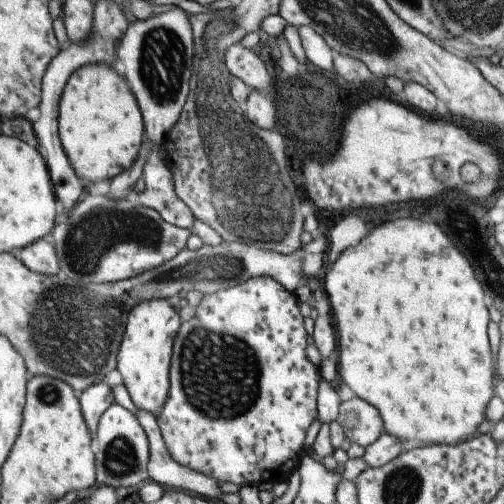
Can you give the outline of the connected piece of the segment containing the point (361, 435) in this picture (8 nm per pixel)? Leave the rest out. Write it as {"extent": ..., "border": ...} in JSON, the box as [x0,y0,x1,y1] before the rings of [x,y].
{"extent":[336,396,382,447],"border":[[[357,396],[340,401],[336,421],[347,443],[355,442],[366,447],[382,433],[382,420],[377,409]]]}

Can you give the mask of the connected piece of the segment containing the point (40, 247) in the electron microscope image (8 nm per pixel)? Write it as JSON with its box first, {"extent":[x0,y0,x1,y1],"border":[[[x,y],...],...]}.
{"extent":[20,239,62,275],"border":[[[39,239],[37,243],[23,247],[20,251],[20,259],[36,273],[62,275],[56,247],[45,240]]]}

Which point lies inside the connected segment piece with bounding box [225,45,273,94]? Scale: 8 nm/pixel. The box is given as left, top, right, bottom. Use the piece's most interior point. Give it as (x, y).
(242, 63)

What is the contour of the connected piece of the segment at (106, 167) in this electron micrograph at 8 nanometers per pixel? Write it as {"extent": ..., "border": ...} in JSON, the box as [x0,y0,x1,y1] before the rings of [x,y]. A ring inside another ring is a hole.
{"extent":[60,63,146,182],"border":[[[91,63],[78,68],[61,94],[60,137],[67,156],[76,173],[85,182],[99,182],[116,176],[134,166],[146,138],[146,120],[138,97],[131,90],[129,81],[107,63]]]}

